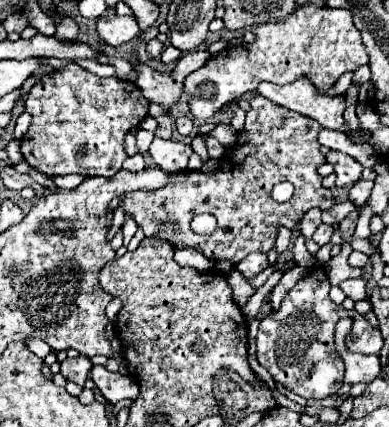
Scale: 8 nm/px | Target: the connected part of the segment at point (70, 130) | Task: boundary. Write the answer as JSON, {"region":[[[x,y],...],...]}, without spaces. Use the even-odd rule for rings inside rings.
{"region":[[[75,63],[61,67],[55,75],[37,83],[29,91],[25,107],[33,121],[21,139],[21,153],[31,167],[47,177],[67,173],[89,177],[115,175],[127,159],[123,147],[125,135],[139,127],[149,113],[149,101],[135,83],[121,81],[117,77],[103,79]],[[79,145],[87,145],[87,153],[83,157],[77,155]]]}

